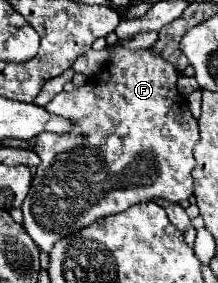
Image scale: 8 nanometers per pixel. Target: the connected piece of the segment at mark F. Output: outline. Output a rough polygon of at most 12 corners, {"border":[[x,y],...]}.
{"border":[[117,44],[45,110],[21,206],[41,252],[133,204],[193,196],[179,72]]}

